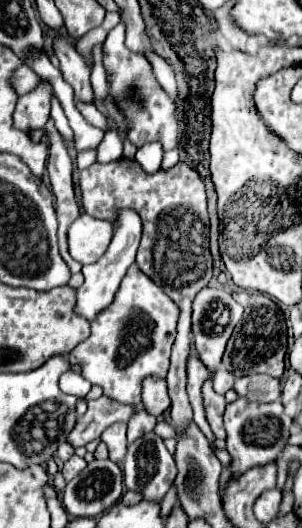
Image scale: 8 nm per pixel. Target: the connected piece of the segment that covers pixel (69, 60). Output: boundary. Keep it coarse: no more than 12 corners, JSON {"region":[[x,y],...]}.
{"region":[[63,37],[55,39],[55,55],[75,101],[95,103],[89,65]]}

